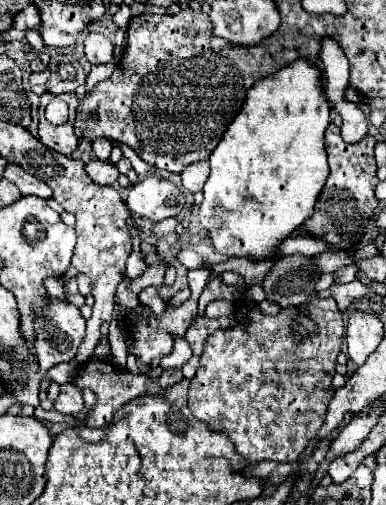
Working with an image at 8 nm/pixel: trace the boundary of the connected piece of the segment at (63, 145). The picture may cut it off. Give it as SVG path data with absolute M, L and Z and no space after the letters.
M50 93L42 95L42 101L40 101L40 125L38 125L40 133L38 133L38 137L40 137L40 141L48 149L58 151L62 155L72 155L76 151L76 147L78 147L78 137L74 133L74 121L76 121L74 115L76 115L76 109L78 109L78 101L76 101L74 93L72 95L62 95L60 99L68 103L68 107L70 107L70 119L64 125L60 125L60 127L50 125L46 121L46 117L44 117L44 109L52 101L52 95Z

